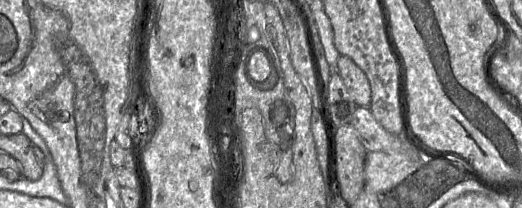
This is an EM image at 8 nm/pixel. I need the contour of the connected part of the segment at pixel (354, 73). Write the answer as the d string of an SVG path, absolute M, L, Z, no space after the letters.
M342 55L337 60L336 71L357 106L369 107L371 87L364 71L350 58Z

